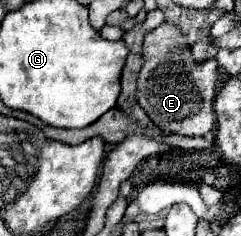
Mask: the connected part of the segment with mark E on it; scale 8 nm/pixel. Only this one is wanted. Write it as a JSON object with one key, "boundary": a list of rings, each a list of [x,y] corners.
{"boundary":[[[164,23],[144,35],[142,45],[144,65],[138,71],[136,101],[146,111],[150,121],[166,133],[180,133],[188,137],[202,137],[214,129],[214,97],[218,62],[208,59],[200,65],[192,63],[190,47],[184,45],[178,27]]]}

